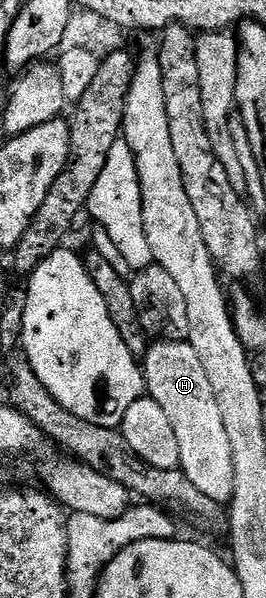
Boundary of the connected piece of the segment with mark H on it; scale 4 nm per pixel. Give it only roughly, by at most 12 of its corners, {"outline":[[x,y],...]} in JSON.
{"outline":[[188,341],[150,342],[148,398],[180,470],[224,505],[235,461],[215,389]]}

